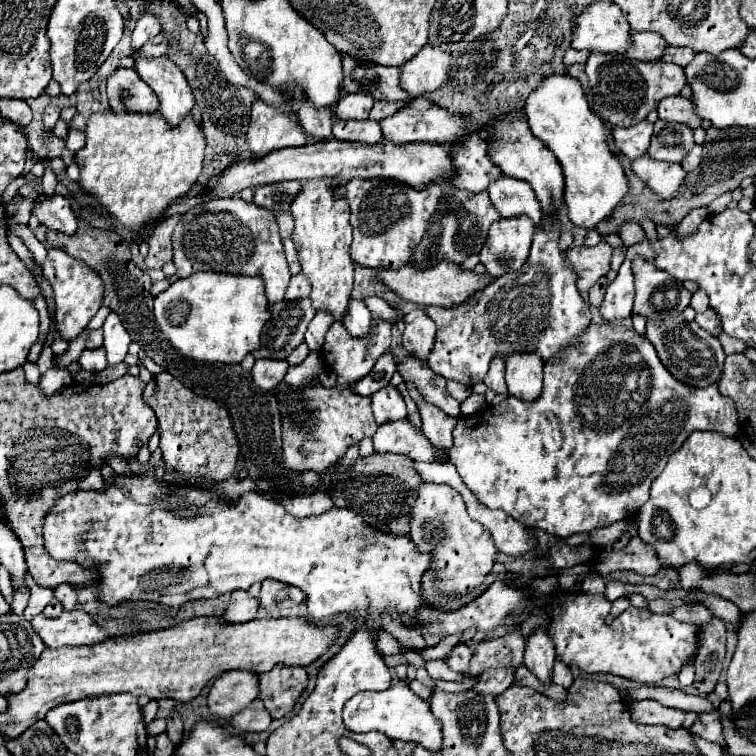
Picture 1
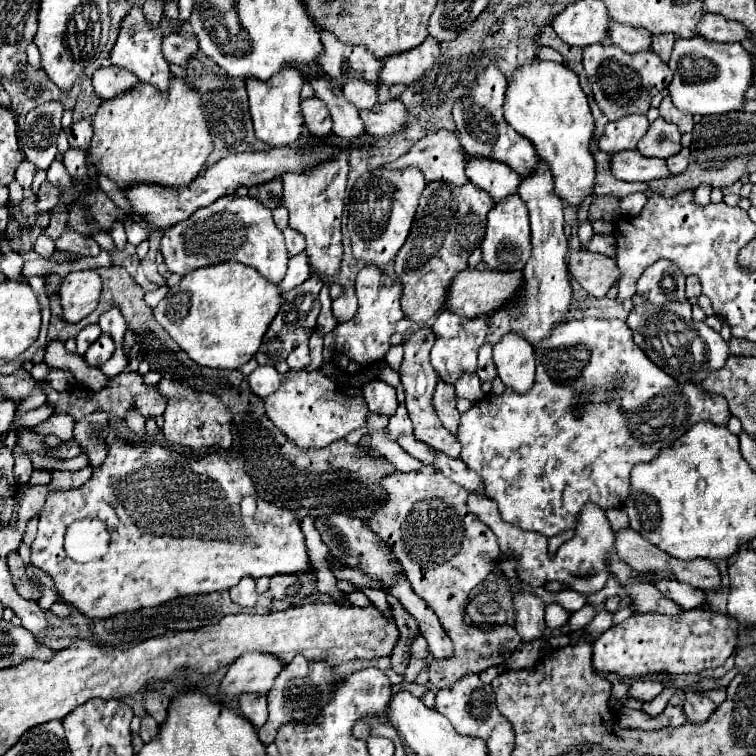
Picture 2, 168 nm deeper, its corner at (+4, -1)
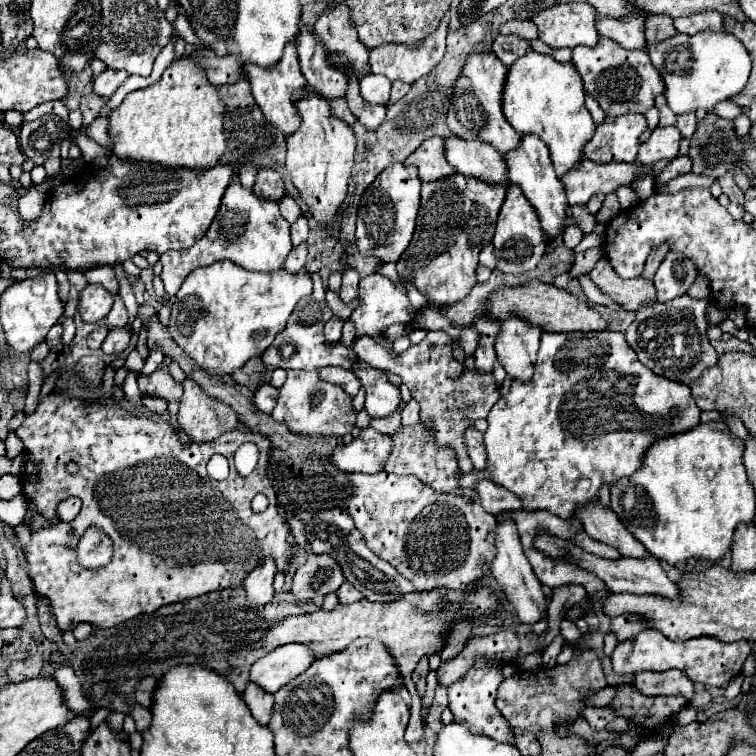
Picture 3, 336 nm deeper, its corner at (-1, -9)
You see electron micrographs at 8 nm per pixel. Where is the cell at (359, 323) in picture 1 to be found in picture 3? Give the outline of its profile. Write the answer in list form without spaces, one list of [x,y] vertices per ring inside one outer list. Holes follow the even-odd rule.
[[[345,269],[343,271],[343,283],[339,289],[339,297],[345,303],[351,303],[357,297],[357,291],[359,291],[359,273],[355,269]]]

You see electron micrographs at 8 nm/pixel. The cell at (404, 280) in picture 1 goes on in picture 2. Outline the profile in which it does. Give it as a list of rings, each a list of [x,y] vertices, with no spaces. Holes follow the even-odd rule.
[[[464,269],[454,275],[448,291],[446,291],[446,303],[444,307],[456,315],[464,317],[478,317],[478,315],[488,315],[502,303],[506,303],[516,289],[522,285],[522,273],[520,271],[478,271],[478,269]]]

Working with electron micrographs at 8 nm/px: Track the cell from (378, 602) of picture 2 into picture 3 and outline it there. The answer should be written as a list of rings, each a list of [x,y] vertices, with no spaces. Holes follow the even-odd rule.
[[[344,581],[337,591],[337,596],[341,604],[351,604],[361,600],[361,592],[357,591],[349,582]]]

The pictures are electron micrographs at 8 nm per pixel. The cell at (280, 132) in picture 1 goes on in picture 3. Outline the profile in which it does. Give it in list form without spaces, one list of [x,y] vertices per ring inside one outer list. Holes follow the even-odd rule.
[[[289,43],[289,47],[285,47],[283,57],[279,59],[277,67],[269,67],[269,71],[265,71],[265,67],[257,67],[255,63],[249,63],[249,65],[245,65],[245,71],[247,71],[247,79],[251,83],[253,97],[255,97],[257,105],[261,107],[263,115],[267,117],[267,121],[273,123],[275,127],[279,127],[285,135],[291,135],[301,123],[299,115],[297,115],[297,109],[291,101],[291,95],[293,95],[293,91],[305,87],[305,77],[301,75],[295,43]]]

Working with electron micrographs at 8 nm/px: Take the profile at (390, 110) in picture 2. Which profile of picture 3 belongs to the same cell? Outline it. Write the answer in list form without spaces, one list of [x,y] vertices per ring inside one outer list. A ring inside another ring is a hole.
[[[349,73],[347,75],[349,79],[349,95],[345,95],[351,111],[355,113],[355,117],[367,127],[367,129],[377,129],[383,119],[385,119],[385,105],[371,105],[371,103],[365,103],[359,95],[359,77]]]

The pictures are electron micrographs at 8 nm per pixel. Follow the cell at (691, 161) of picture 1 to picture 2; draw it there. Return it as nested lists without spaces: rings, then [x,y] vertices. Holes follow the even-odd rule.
[[[682,149],[678,155],[674,155],[672,159],[668,159],[666,163],[668,163],[670,173],[676,175],[676,173],[680,173],[680,171],[684,171],[688,167],[688,161],[690,161],[690,149]]]

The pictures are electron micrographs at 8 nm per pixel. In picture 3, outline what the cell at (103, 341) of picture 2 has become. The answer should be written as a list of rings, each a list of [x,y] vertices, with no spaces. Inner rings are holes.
[[[113,327],[113,329],[109,329],[109,335],[105,337],[101,349],[105,353],[109,353],[109,355],[111,353],[121,353],[121,351],[127,349],[129,341],[131,341],[131,331],[129,329],[125,329],[125,327]]]

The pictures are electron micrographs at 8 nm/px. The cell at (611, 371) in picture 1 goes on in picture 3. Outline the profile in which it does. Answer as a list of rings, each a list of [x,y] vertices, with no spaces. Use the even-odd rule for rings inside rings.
[[[613,329],[611,331],[595,331],[595,333],[581,333],[581,331],[577,331],[577,333],[549,333],[547,331],[541,335],[541,347],[539,347],[533,379],[529,379],[529,383],[517,383],[517,379],[513,379],[509,393],[503,395],[487,415],[487,423],[489,423],[489,429],[485,433],[485,447],[487,447],[487,455],[489,455],[487,471],[493,475],[497,485],[509,489],[511,493],[515,493],[523,501],[525,511],[545,509],[545,511],[549,511],[561,519],[569,519],[573,515],[573,507],[581,507],[589,501],[597,501],[597,493],[599,493],[601,485],[613,485],[621,477],[633,475],[641,467],[641,459],[643,459],[649,445],[663,439],[665,435],[675,435],[675,433],[681,433],[681,431],[687,431],[687,429],[699,425],[701,423],[699,415],[701,415],[701,409],[695,405],[695,399],[691,397],[691,389],[687,385],[669,381],[669,379],[659,377],[653,371],[649,371],[637,359],[637,353],[627,347],[623,333],[613,331]]]

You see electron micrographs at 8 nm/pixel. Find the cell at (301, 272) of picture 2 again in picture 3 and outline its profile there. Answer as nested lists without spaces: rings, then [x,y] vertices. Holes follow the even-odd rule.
[[[301,243],[297,247],[291,249],[291,253],[287,255],[285,259],[285,269],[287,271],[299,271],[301,267],[305,267],[305,261],[307,261],[307,243]]]

